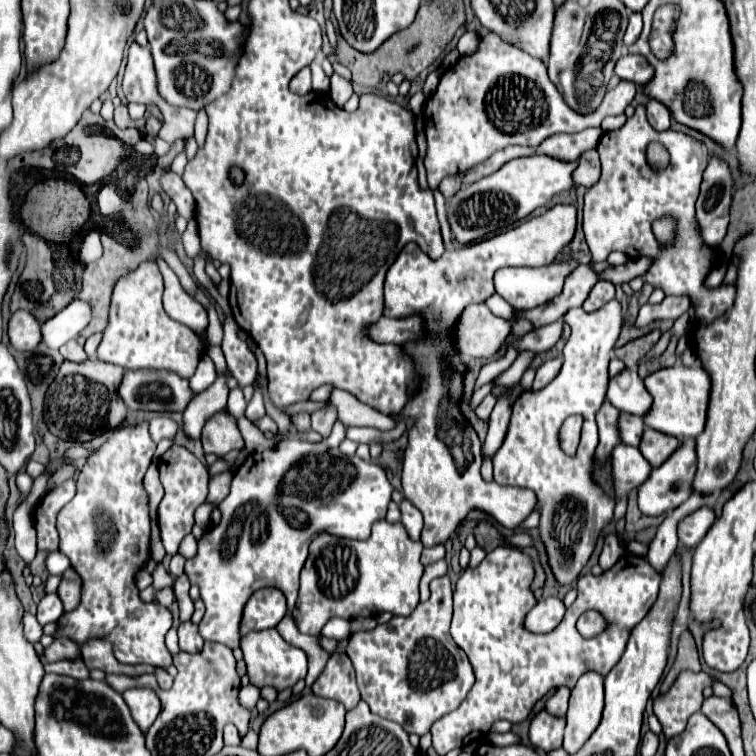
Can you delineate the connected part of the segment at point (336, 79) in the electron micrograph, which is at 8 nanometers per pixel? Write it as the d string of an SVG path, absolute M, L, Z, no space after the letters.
M334 74L334 76L330 78L330 98L332 98L332 102L334 102L336 106L342 108L352 94L354 94L354 90L352 90L350 80L344 80L344 78L338 76L338 74Z

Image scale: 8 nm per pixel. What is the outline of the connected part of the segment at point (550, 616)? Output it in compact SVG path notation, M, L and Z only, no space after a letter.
M544 598L540 600L530 612L528 618L524 622L524 626L528 626L528 630L532 632L550 632L552 628L556 628L562 618L566 614L566 606L560 598Z

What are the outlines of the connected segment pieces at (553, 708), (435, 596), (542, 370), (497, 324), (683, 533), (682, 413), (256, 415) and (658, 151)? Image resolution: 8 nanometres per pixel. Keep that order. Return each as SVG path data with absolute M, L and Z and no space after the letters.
M560 688L556 690L548 700L546 700L546 712L552 714L552 716L566 716L566 710L568 710L568 696L570 696L570 690L568 688Z
M448 576L430 584L430 598L420 602L410 616L394 616L374 630L352 632L346 654L356 668L362 700L370 710L400 724L408 734L424 736L444 714L456 710L474 686L472 664L450 636L452 586Z
M552 358L552 360L544 362L544 364L538 368L538 372L536 372L532 390L542 390L544 386L548 386L548 384L558 376L560 368L562 368L562 358Z
M470 304L454 324L454 344L459 356L488 358L502 348L502 340L512 330L512 324L494 316L484 304Z
M710 504L700 506L696 512L692 512L690 516L686 516L680 524L678 524L678 538L680 538L680 546L686 548L694 548L700 544L700 540L706 536L706 532L710 530L710 526L716 522L716 514L712 510Z
M676 364L672 368L662 368L648 378L644 378L646 390L652 394L654 404L648 416L644 416L644 422L664 434L676 436L676 438L696 438L704 432L706 418L708 418L708 404L710 404L710 390L712 382L704 368L700 366L682 366Z
M256 382L253 383L253 387L254 394L250 402L247 404L245 411L245 416L251 421L258 420L266 415L266 409L261 390Z
M650 144L648 146L648 164L652 166L652 168L664 168L664 166L668 166L669 162L669 154L667 150L660 144Z

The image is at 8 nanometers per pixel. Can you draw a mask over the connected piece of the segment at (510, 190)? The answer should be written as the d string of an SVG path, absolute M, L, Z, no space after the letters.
M534 154L534 156L526 156L526 158L514 158L510 162L506 162L498 172L474 182L468 188L462 188L450 202L448 202L448 220L452 226L452 234L460 244L472 244L488 234L498 234L498 230L506 232L516 228L522 220L526 220L536 208L542 208L544 204L548 204L552 200L552 196L572 190L574 188L574 180L572 174L576 170L578 162L564 162L546 154Z

